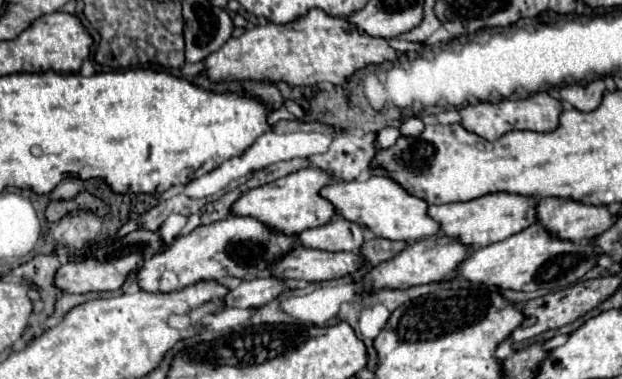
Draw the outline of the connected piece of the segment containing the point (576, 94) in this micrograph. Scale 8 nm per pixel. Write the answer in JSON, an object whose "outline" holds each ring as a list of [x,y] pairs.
{"outline":[[[603,79],[591,81],[587,85],[567,85],[561,89],[561,99],[571,103],[579,111],[593,111],[599,107],[605,93]]]}

